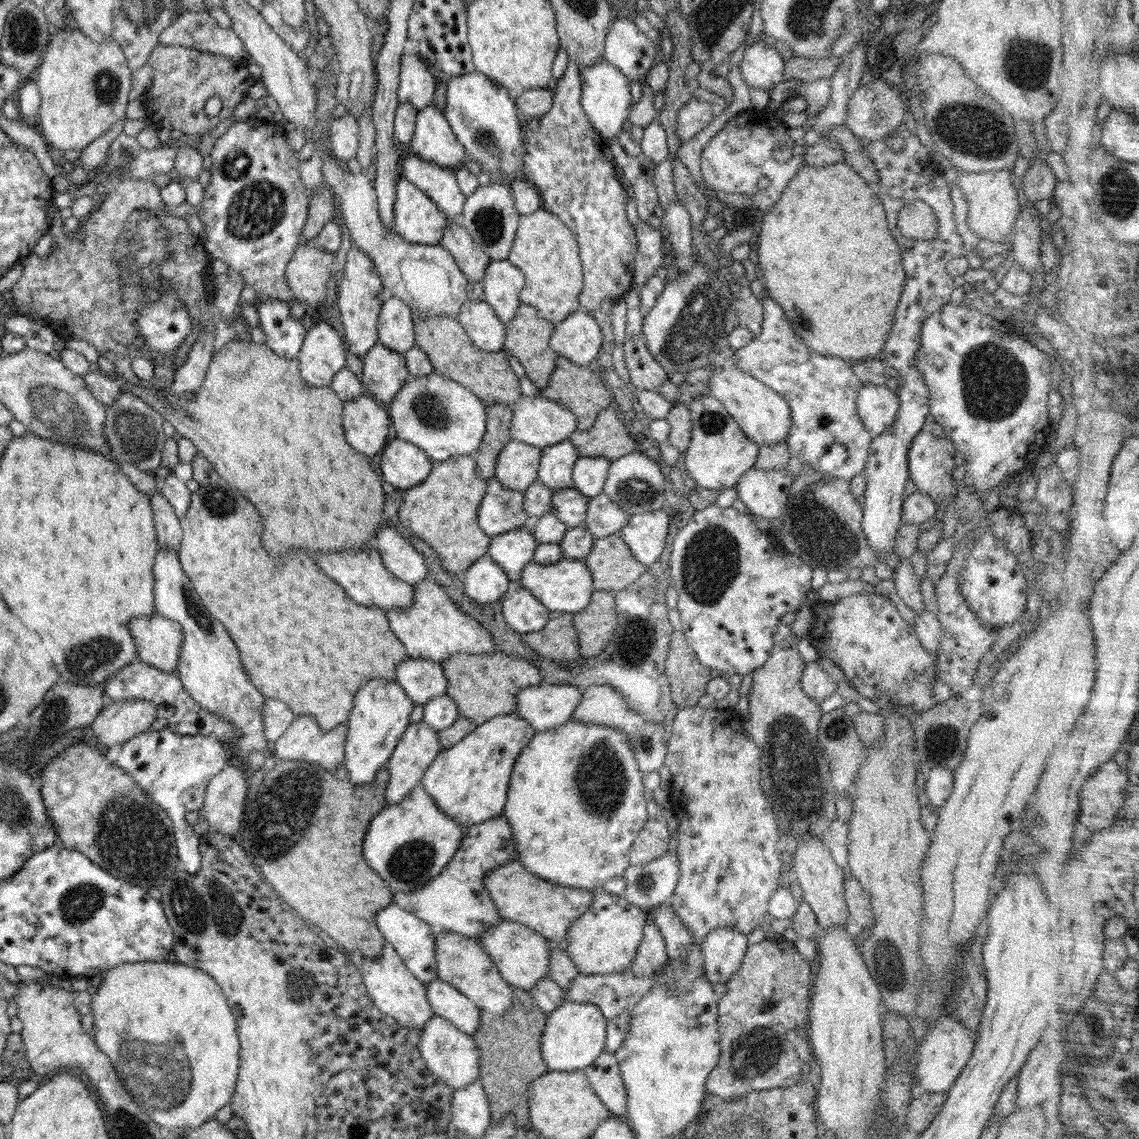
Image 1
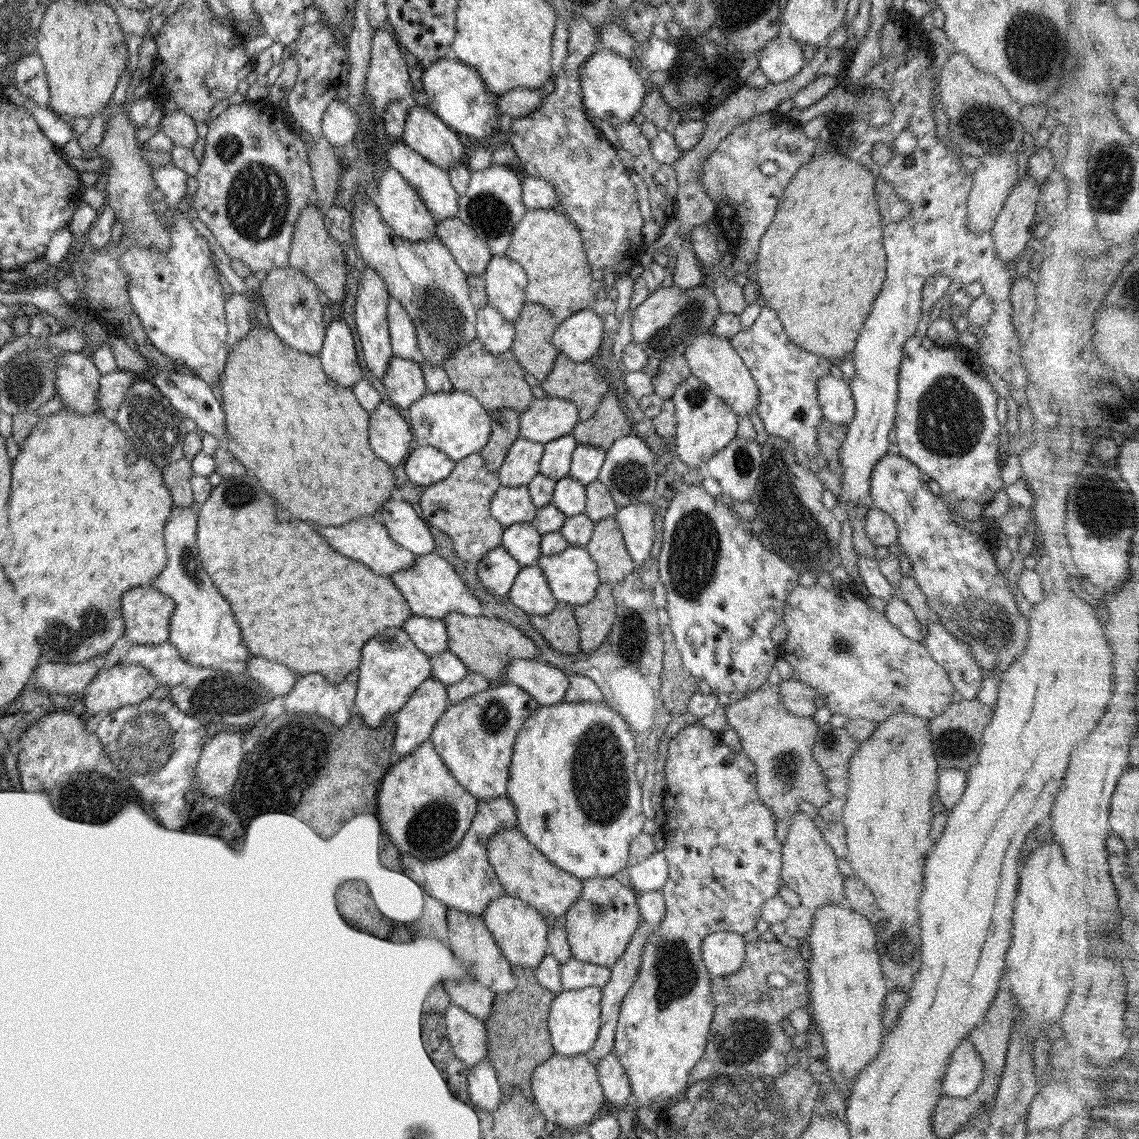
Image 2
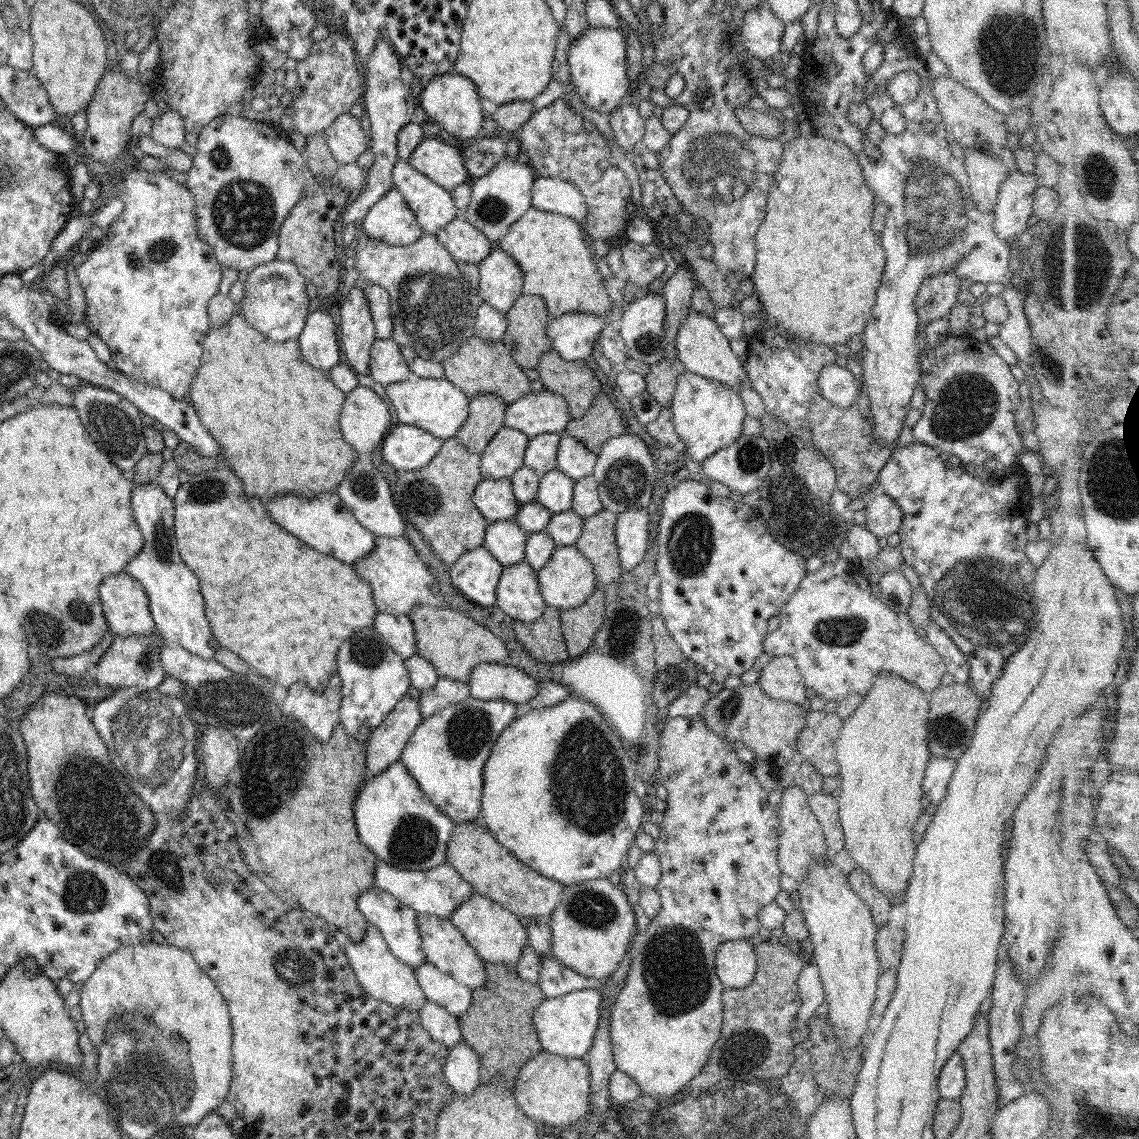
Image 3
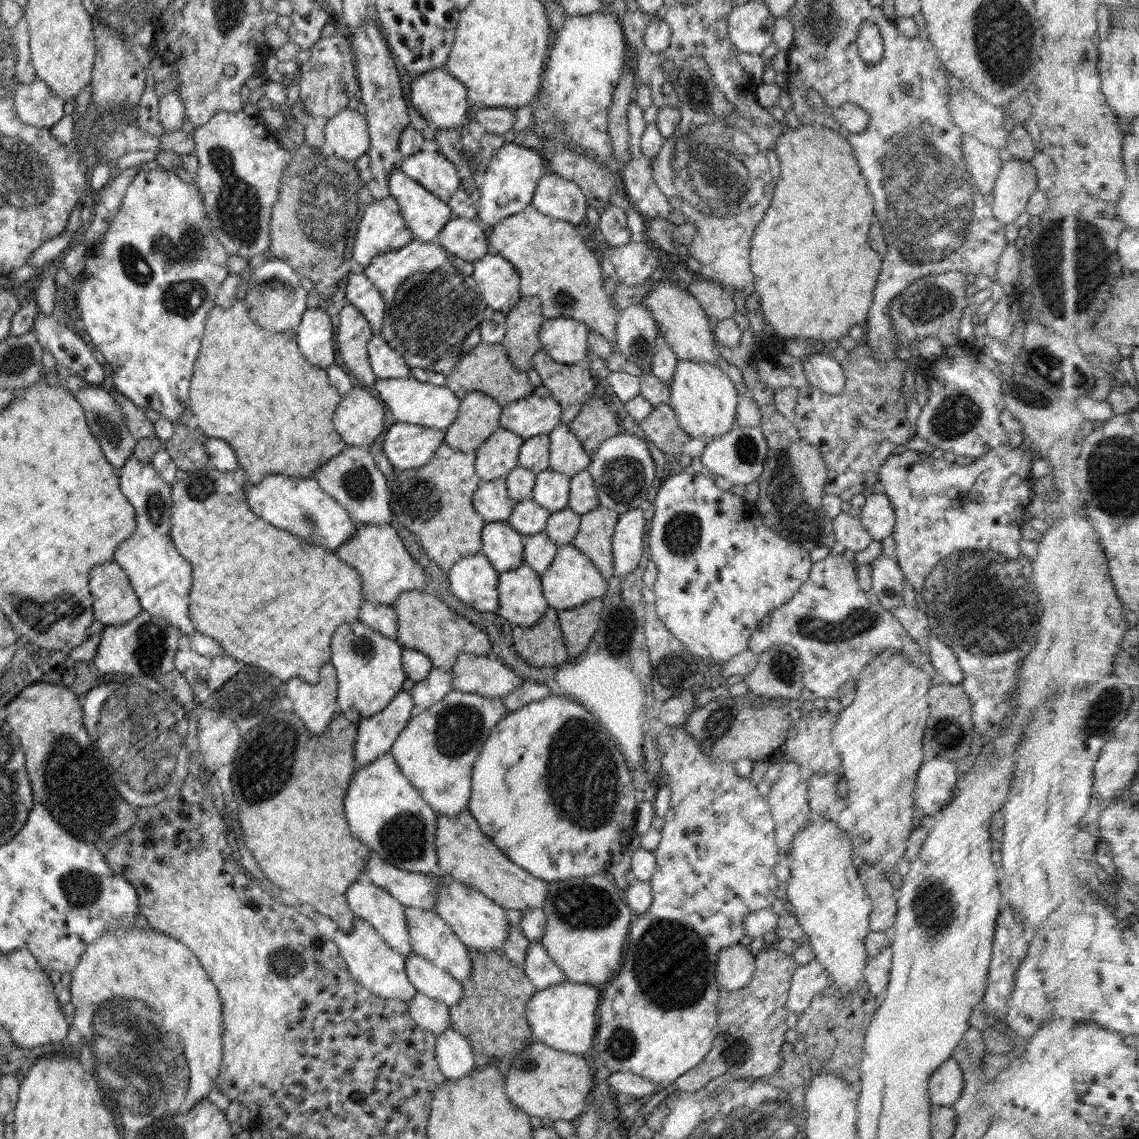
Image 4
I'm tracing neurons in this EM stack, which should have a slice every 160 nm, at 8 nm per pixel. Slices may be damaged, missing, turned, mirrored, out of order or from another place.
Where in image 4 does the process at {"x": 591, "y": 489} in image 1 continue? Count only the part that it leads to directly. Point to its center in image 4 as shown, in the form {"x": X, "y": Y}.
{"x": 567, "y": 456}

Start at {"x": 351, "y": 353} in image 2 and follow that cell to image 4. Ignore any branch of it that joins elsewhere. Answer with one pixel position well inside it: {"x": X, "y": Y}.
{"x": 315, "y": 339}

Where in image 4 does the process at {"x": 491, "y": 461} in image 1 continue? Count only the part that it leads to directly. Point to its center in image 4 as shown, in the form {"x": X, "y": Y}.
{"x": 479, "y": 416}

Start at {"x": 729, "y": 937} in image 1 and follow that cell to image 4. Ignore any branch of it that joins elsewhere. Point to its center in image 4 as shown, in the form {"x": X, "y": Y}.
{"x": 735, "y": 968}

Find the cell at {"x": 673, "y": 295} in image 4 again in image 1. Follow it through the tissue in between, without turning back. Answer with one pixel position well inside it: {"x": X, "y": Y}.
{"x": 761, "y": 413}

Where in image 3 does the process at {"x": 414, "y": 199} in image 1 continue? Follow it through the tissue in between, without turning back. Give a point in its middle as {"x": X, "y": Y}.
{"x": 391, "y": 221}

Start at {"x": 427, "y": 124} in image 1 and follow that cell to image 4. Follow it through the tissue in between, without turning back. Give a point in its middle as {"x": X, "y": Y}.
{"x": 434, "y": 172}

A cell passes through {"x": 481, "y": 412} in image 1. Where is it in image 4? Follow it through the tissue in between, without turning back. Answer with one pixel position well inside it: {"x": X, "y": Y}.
{"x": 413, "y": 402}

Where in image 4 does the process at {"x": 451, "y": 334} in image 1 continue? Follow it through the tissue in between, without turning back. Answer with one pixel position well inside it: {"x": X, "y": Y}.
{"x": 488, "y": 369}

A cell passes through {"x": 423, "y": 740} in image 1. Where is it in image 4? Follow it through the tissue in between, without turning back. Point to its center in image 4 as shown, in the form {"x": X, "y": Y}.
{"x": 376, "y": 736}

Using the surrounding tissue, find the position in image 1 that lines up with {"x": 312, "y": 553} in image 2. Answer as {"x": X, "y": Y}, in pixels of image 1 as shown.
{"x": 291, "y": 569}

